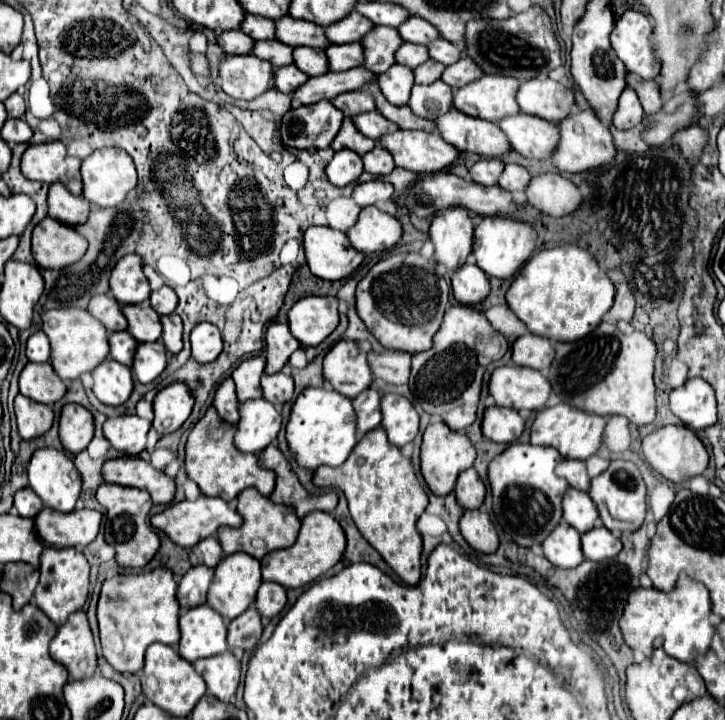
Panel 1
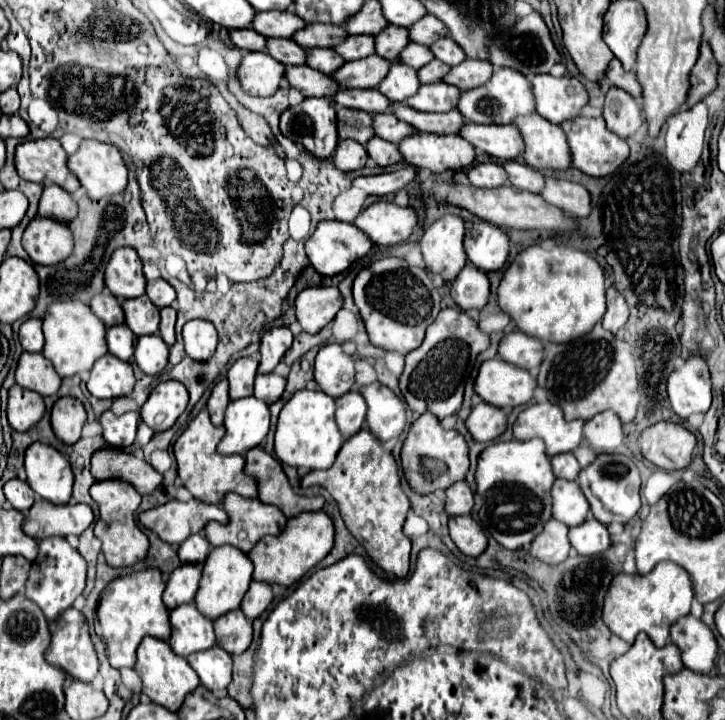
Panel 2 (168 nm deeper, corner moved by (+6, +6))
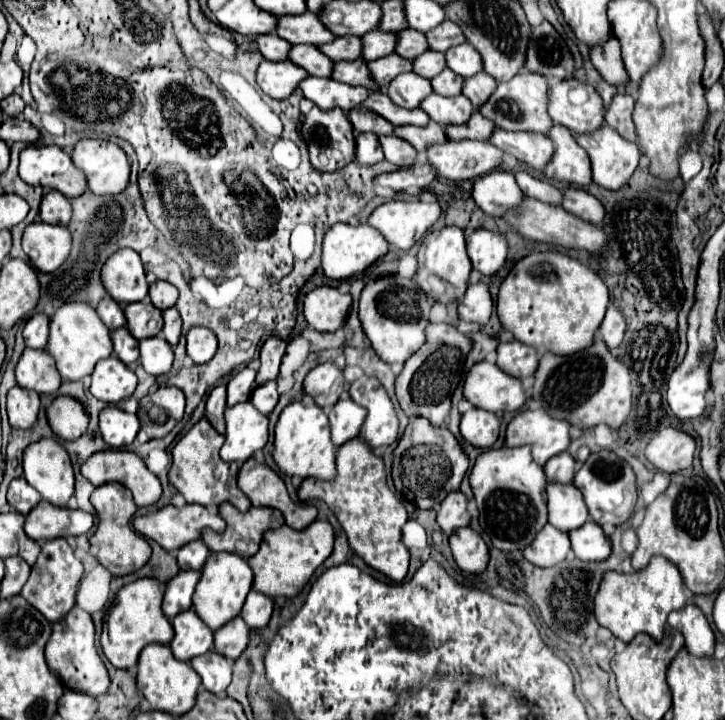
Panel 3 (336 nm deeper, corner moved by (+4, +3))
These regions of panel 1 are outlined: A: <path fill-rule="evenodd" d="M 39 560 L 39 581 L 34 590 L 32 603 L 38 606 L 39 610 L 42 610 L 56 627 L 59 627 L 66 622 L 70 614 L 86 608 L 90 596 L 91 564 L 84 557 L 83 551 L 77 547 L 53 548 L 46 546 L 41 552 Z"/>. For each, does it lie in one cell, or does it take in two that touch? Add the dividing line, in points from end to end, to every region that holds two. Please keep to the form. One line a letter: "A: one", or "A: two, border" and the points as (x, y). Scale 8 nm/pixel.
A: one

